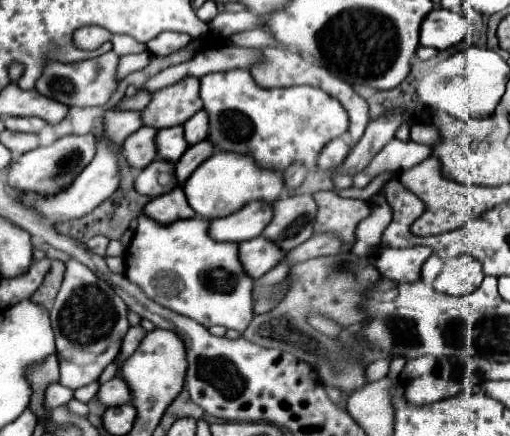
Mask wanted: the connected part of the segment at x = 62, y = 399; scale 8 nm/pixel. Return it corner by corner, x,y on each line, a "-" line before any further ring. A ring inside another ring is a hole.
58,383
50,385
46,389
46,409
54,409
54,407
60,407
60,405
66,405
70,399
72,399
72,393
68,387
62,387

